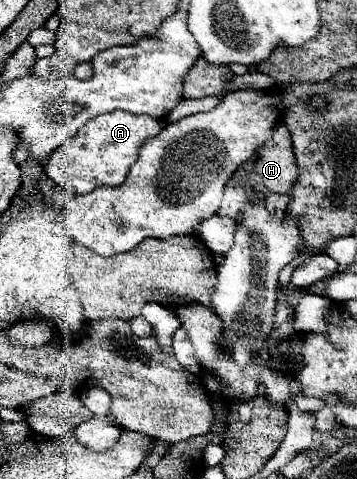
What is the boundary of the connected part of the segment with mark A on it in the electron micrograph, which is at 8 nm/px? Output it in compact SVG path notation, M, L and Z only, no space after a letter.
M110 111L90 119L78 135L74 135L62 147L56 147L52 155L46 157L44 169L50 179L66 189L76 189L80 195L94 191L100 185L120 185L126 173L136 163L140 145L160 133L166 123L148 115L134 115L126 111Z

